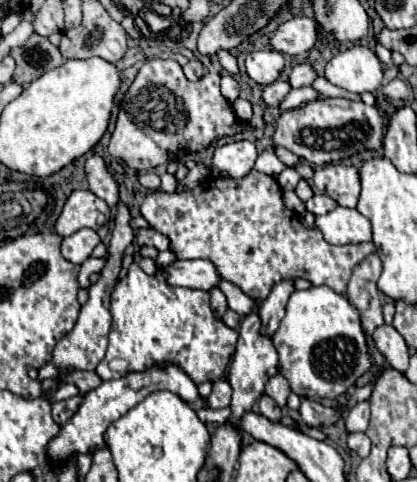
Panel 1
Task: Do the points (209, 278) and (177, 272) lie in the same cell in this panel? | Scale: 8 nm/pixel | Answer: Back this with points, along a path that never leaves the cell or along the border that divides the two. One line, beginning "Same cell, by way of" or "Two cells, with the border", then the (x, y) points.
Same cell, by way of (191, 281)

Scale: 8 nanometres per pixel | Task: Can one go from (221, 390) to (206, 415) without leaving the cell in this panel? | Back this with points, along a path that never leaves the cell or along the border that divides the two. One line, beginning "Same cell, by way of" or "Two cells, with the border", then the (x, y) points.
Two cells, with the border (204, 405), (207, 408), (211, 408), (213, 410), (229, 407)

